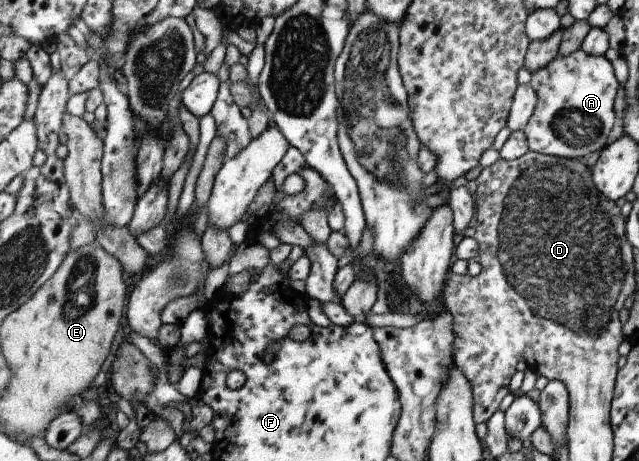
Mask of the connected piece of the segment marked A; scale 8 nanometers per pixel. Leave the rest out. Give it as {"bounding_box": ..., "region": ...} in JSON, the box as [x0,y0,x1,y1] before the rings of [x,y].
{"bounding_box":[524,48,619,159],"region":[[[583,48],[572,54],[559,54],[543,69],[532,74],[529,82],[538,93],[538,104],[524,129],[531,150],[559,156],[585,159],[608,146],[607,139],[615,127],[615,99],[619,81],[613,63],[605,55],[588,54]]]}

